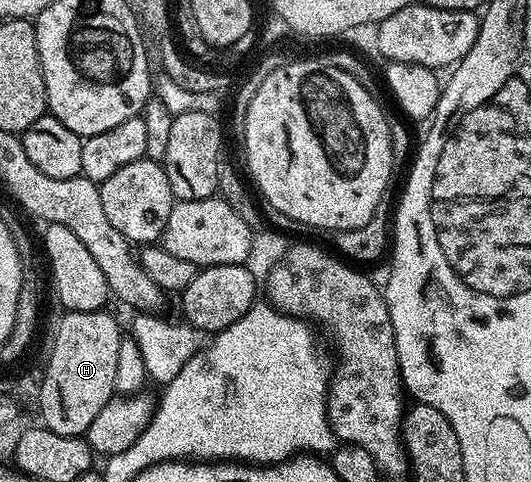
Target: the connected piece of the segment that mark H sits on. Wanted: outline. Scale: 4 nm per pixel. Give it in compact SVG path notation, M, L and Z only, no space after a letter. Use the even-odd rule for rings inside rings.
M70 311L62 314L59 330L55 333L55 342L51 345L51 358L43 369L43 386L39 392L37 408L43 412L42 424L57 435L77 437L86 434L89 423L97 419L101 407L109 403L116 396L115 380L117 379L117 353L121 351L124 334L119 334L119 325L107 314L107 311L94 313L93 311Z

